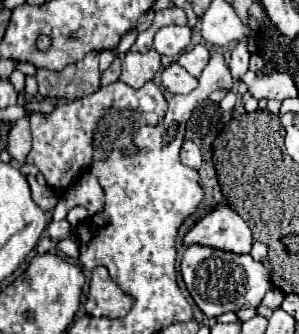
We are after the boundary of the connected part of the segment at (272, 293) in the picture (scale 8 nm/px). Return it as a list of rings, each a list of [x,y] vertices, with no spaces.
[[[271,288],[267,294],[265,294],[265,298],[263,298],[263,304],[269,308],[269,310],[277,310],[279,306],[281,306],[281,302],[283,302],[283,292],[281,290],[277,290],[277,288]]]

